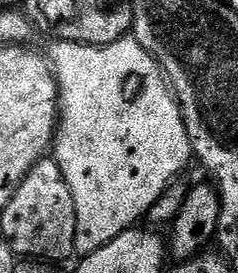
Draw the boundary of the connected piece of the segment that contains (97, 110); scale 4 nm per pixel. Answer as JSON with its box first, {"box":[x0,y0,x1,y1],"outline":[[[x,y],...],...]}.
{"box":[48,35,192,255],"outline":[[[133,35],[121,37],[120,40],[111,45],[81,45],[75,41],[59,40],[55,40],[53,44],[54,46],[48,49],[48,56],[51,65],[54,66],[55,76],[58,78],[60,120],[56,134],[56,144],[53,146],[52,153],[58,162],[60,171],[63,172],[64,179],[67,180],[68,187],[71,188],[72,197],[75,200],[74,253],[85,255],[94,253],[100,247],[104,247],[112,239],[116,239],[116,235],[120,235],[124,230],[137,226],[145,218],[147,211],[152,207],[152,203],[156,203],[156,199],[160,199],[160,195],[173,181],[179,180],[183,176],[182,168],[189,161],[192,161],[190,136],[182,118],[182,108],[178,106],[178,98],[175,97],[170,82],[166,80],[166,74],[163,73],[158,65],[158,60],[151,55],[149,49],[140,44]]]}

